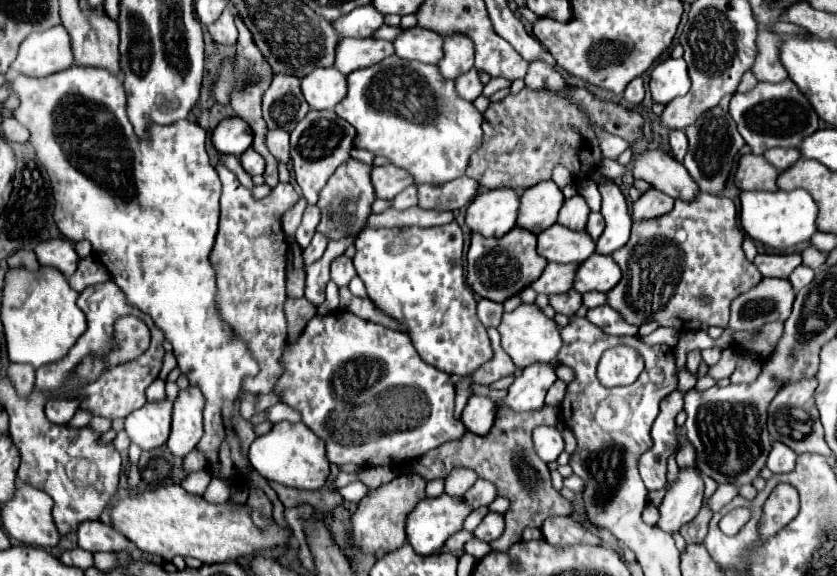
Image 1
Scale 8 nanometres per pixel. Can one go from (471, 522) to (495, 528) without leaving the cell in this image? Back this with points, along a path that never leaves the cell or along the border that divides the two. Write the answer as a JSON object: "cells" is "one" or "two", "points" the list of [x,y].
{"cells":"two","points":[[473,532],[480,525],[480,522],[482,522],[482,520],[486,517],[486,514],[488,514],[489,511]]}

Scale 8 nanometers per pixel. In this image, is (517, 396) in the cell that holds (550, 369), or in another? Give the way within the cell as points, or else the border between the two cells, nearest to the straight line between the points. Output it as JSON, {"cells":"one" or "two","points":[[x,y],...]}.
{"cells":"one","points":[[535,388]]}

